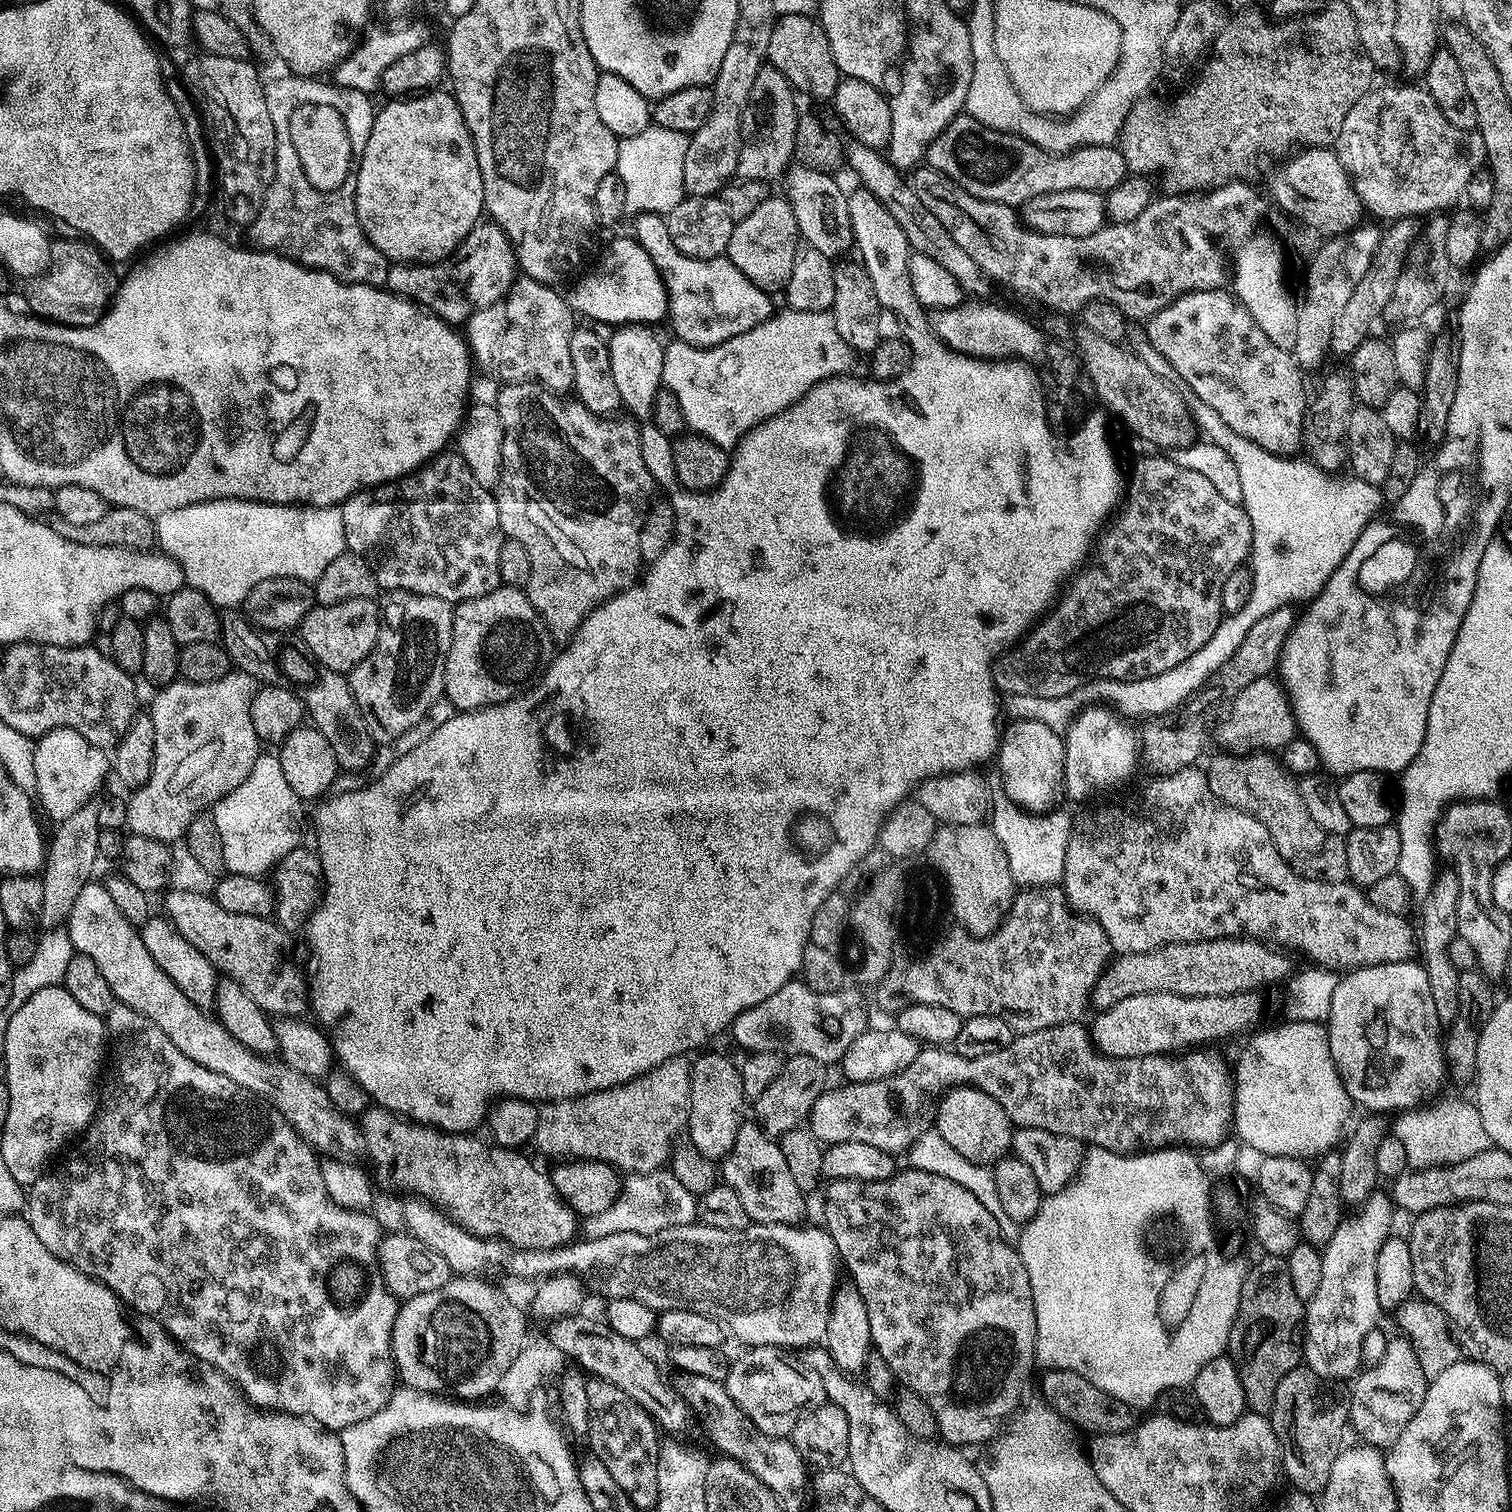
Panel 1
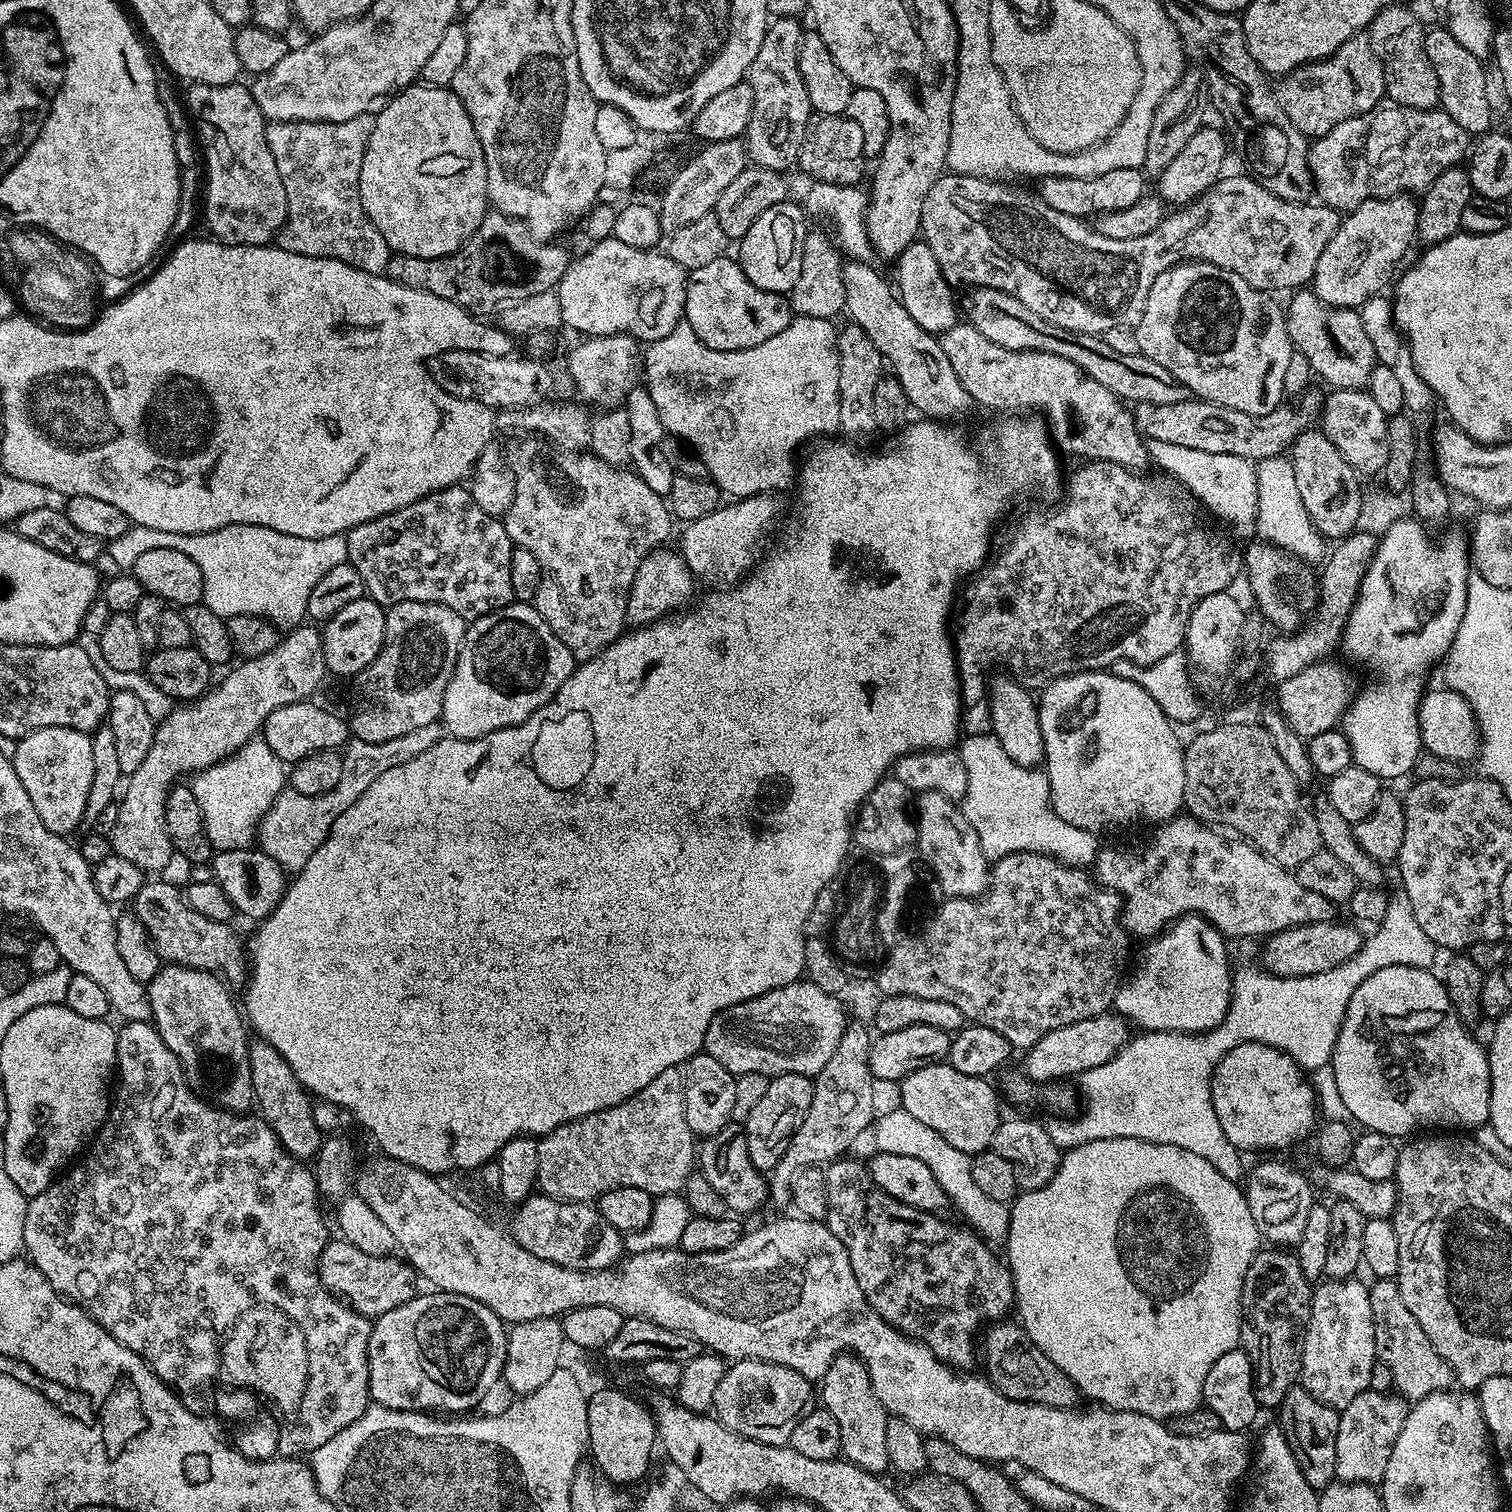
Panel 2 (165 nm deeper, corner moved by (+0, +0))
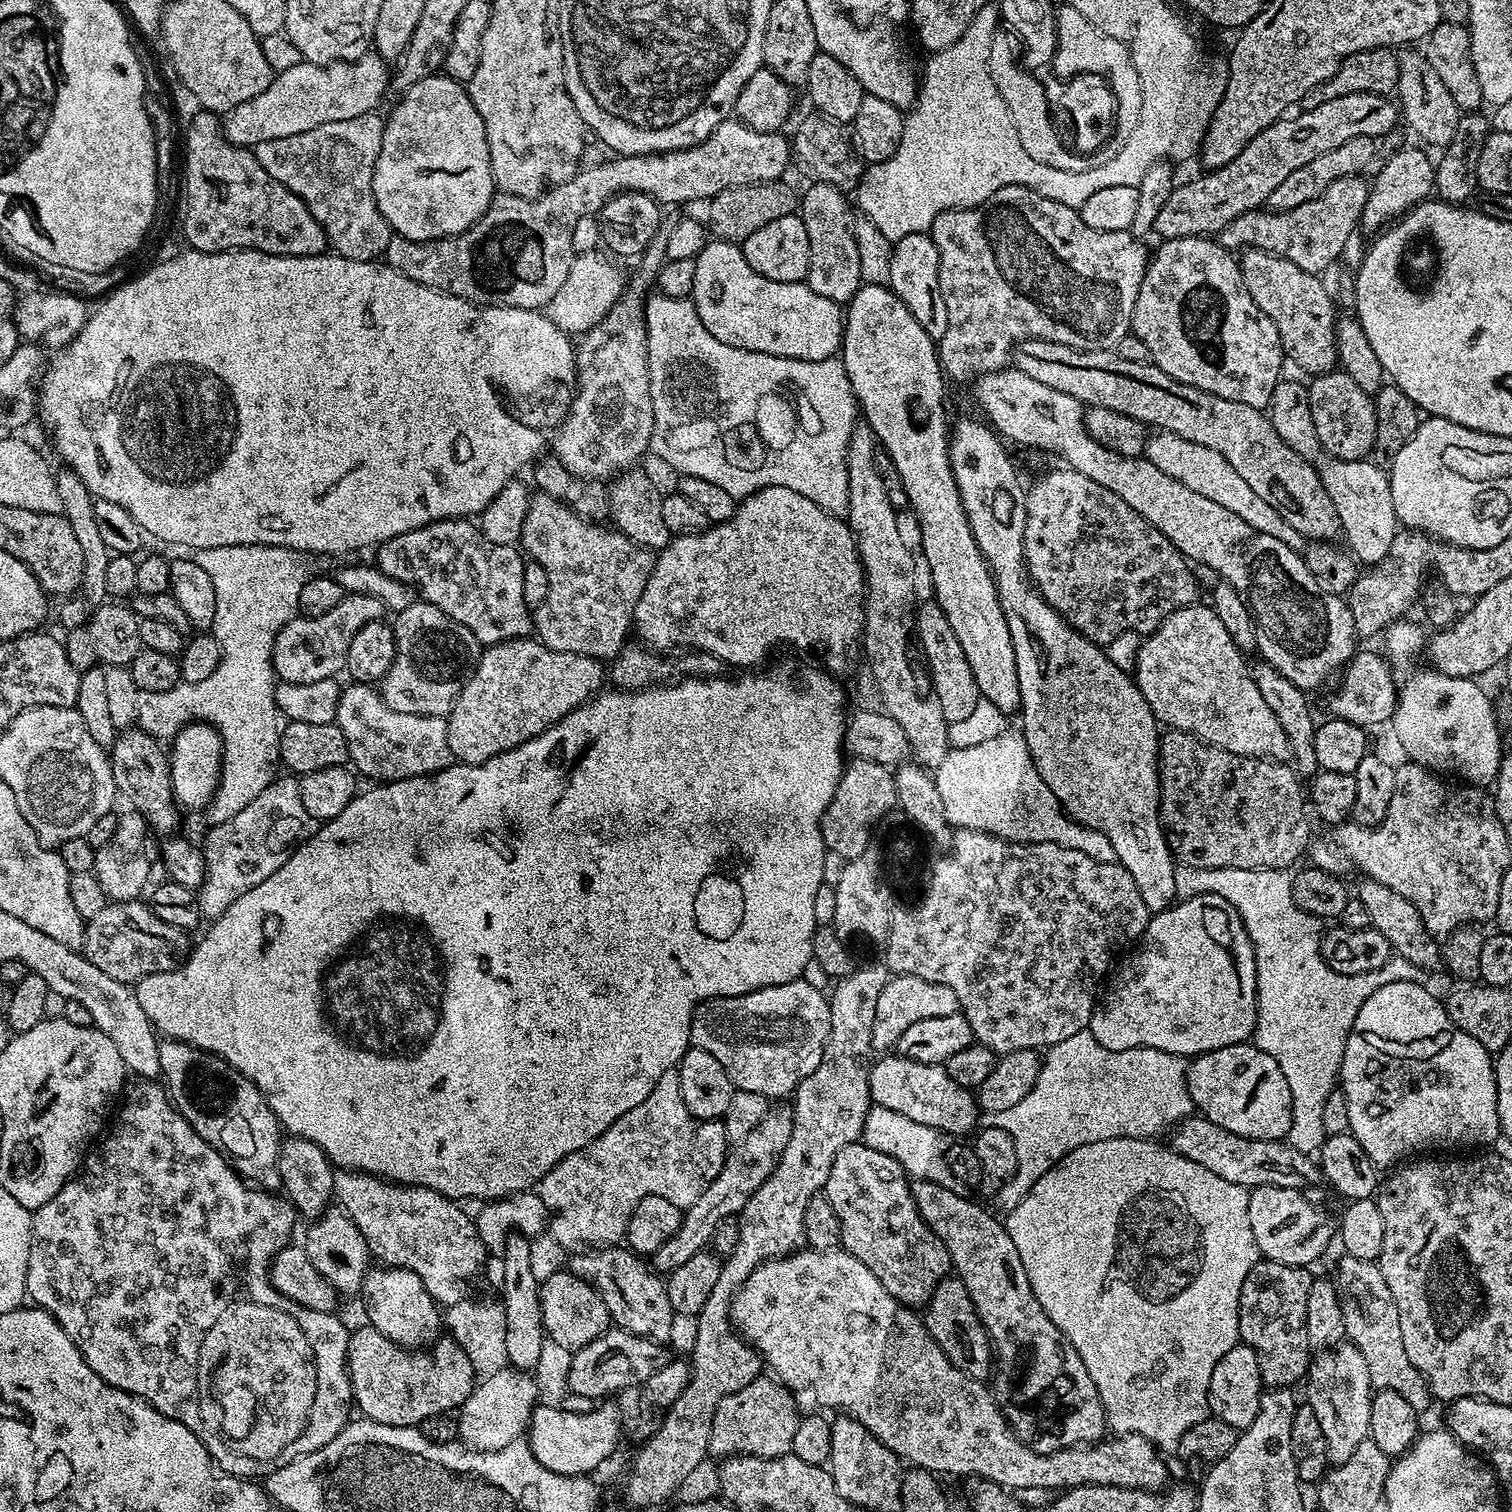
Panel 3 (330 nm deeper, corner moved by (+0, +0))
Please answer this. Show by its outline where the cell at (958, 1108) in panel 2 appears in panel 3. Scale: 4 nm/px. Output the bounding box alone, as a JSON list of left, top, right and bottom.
[870,1054,977,1138]

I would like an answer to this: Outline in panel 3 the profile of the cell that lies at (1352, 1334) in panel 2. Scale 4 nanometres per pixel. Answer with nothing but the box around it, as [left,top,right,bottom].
[1306,1342,1374,1465]

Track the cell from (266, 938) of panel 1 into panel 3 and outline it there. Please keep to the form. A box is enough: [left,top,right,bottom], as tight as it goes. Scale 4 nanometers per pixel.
[82,899,190,986]

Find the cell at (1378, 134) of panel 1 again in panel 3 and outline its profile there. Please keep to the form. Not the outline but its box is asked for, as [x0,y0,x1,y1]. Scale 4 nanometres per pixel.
[1267,136,1386,212]

